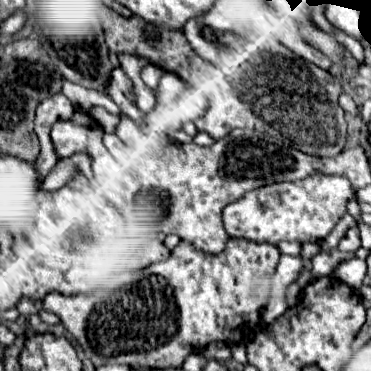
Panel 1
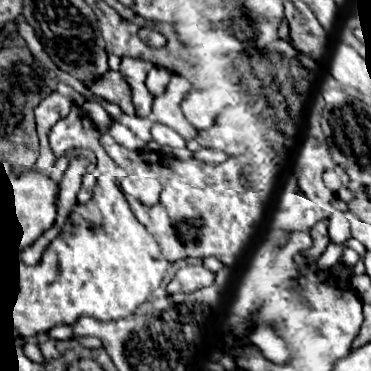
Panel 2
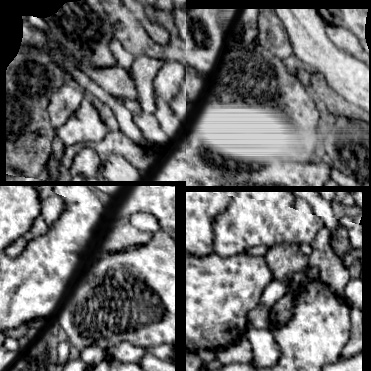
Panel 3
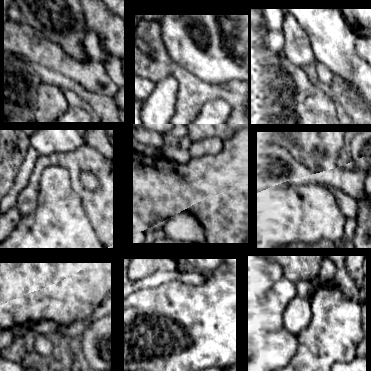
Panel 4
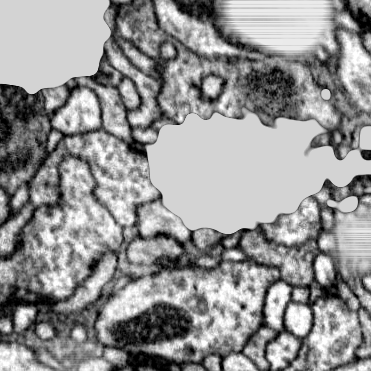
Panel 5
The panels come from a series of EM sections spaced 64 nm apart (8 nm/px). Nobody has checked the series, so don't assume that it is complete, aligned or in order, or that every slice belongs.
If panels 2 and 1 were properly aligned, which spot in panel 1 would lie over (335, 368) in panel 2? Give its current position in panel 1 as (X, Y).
(338, 370)

